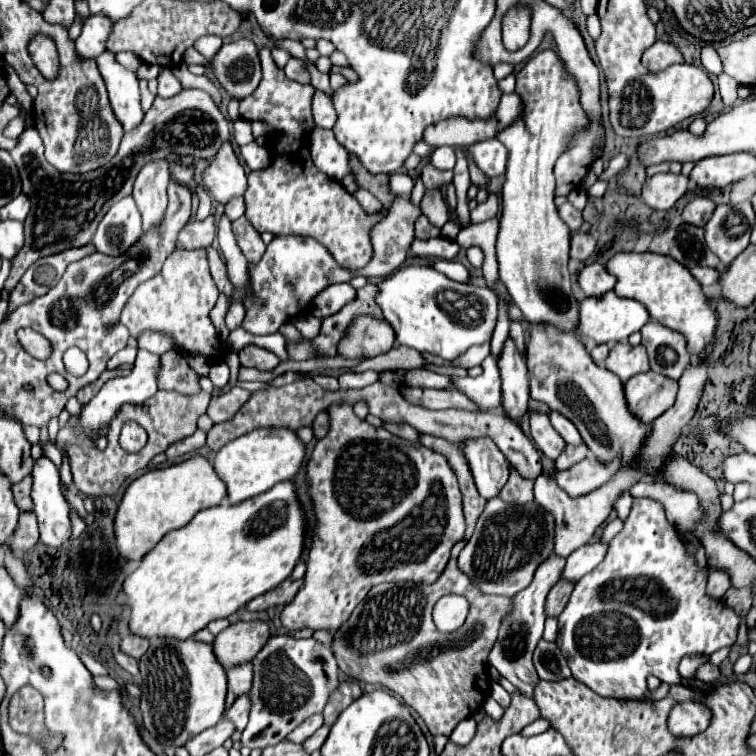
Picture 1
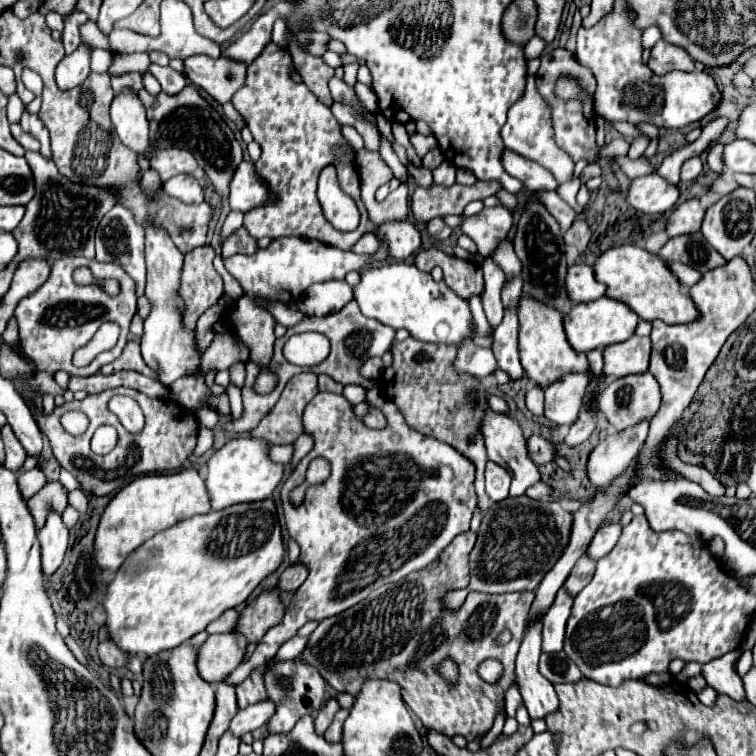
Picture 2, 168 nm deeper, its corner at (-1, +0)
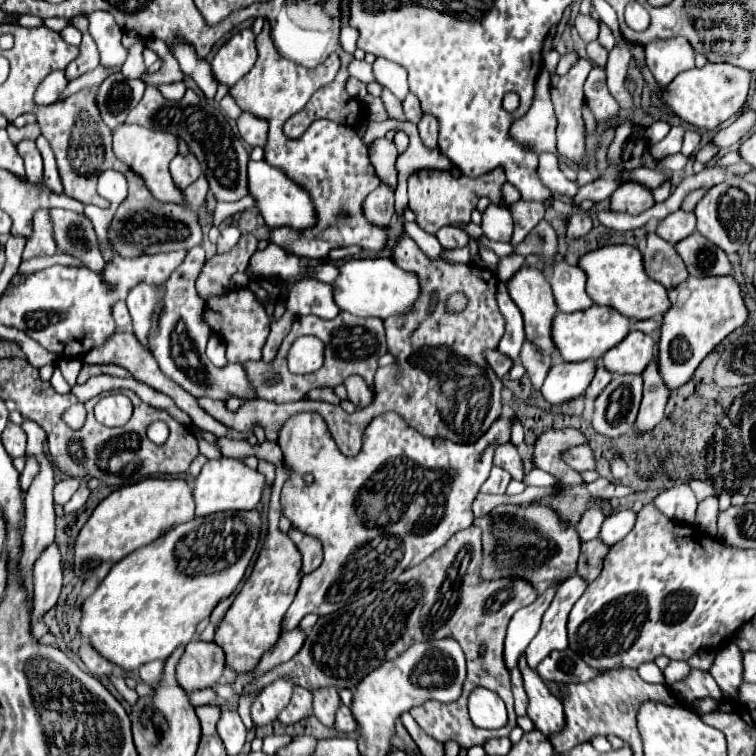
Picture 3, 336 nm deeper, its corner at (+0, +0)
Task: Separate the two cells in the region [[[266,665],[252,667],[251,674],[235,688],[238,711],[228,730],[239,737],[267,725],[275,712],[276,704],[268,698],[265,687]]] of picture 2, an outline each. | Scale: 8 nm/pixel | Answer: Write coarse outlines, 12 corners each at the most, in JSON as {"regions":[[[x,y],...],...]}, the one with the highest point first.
{"regions":[[[266,665],[235,688],[238,709],[268,697],[264,681]],[[268,697],[238,709],[228,730],[239,737],[269,723],[275,702]]]}

